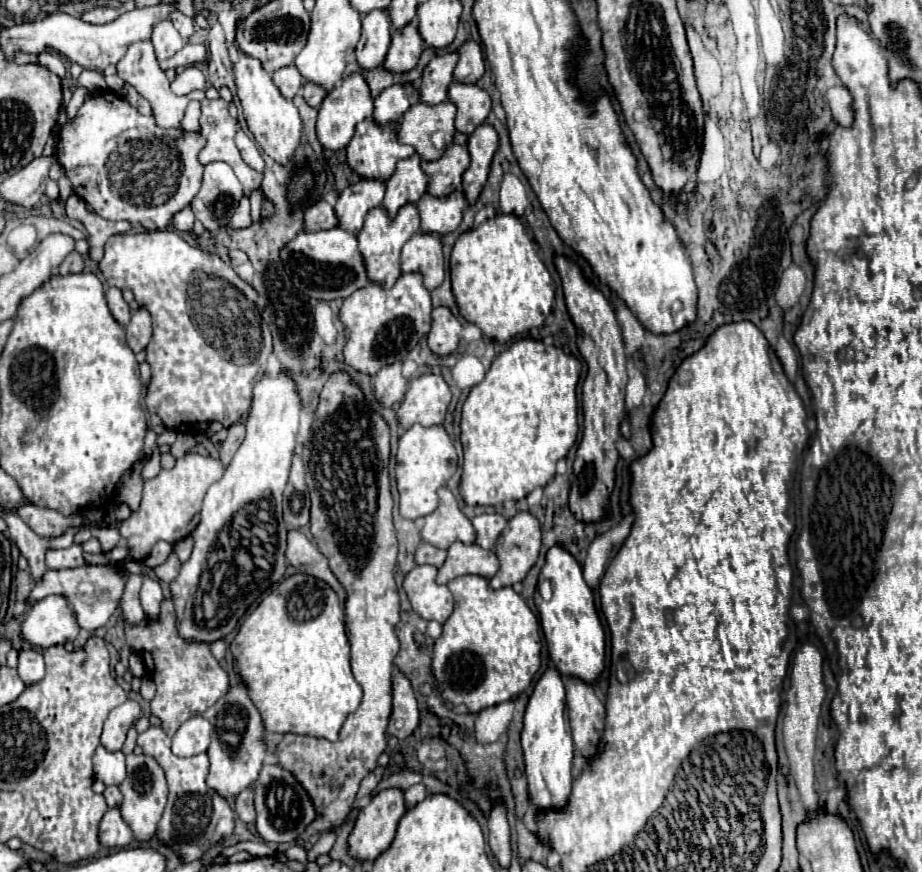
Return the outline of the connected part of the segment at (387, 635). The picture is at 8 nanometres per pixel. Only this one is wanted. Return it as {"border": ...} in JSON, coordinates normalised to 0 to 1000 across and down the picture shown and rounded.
{"border":[[[363,427],[348,447],[348,459],[326,525],[333,534],[333,560],[337,564],[337,612],[346,631],[357,640],[361,658],[376,677],[374,706],[381,736],[381,764],[387,782],[394,789],[392,807],[383,819],[376,821],[366,851],[342,849],[339,844],[326,842],[309,842],[298,858],[303,878],[313,883],[329,899],[329,904],[335,908],[342,922],[344,940],[326,959],[329,963],[337,963],[344,954],[355,954],[359,950],[370,947],[376,940],[392,894],[407,883],[409,869],[415,865],[420,856],[420,828],[424,819],[424,771],[426,771],[426,755],[433,748],[433,734],[426,722],[428,716],[433,713],[433,679],[426,663],[426,651],[431,644],[431,617],[424,599],[426,571],[422,564],[422,539],[420,539],[422,491],[418,482],[400,468],[400,463],[394,456],[394,450],[381,438],[381,433],[374,427]]]}

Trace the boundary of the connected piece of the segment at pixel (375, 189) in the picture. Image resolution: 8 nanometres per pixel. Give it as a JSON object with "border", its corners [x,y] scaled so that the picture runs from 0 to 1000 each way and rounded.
{"border":[[[389,206],[383,213],[376,213],[363,234],[363,248],[368,250],[368,261],[379,268],[389,268],[398,243],[407,236],[413,236],[418,222],[418,211],[407,206]]]}

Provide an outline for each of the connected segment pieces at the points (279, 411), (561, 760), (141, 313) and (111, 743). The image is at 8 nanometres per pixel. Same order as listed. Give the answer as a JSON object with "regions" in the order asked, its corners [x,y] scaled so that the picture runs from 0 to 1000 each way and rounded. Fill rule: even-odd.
{"regions":[[[[305,427],[300,433],[290,433],[285,431],[279,440],[277,440],[277,447],[274,447],[274,466],[270,470],[270,479],[266,484],[266,505],[261,507],[259,516],[255,518],[251,532],[246,534],[246,539],[242,541],[240,550],[233,553],[225,567],[222,567],[222,573],[220,573],[220,583],[218,583],[218,596],[214,601],[214,606],[209,608],[209,633],[207,633],[207,640],[203,644],[196,647],[196,654],[194,654],[194,661],[185,667],[185,688],[190,690],[190,704],[192,704],[192,722],[194,722],[194,729],[201,734],[201,736],[233,736],[240,732],[244,732],[255,720],[257,720],[259,709],[264,706],[262,698],[266,701],[268,697],[260,697],[260,701],[255,702],[243,718],[238,718],[238,722],[218,722],[216,718],[211,718],[209,713],[209,688],[211,688],[211,677],[216,674],[216,663],[218,663],[218,656],[220,656],[220,644],[225,644],[225,631],[229,631],[229,622],[233,622],[233,615],[238,612],[238,608],[268,578],[272,576],[283,576],[283,573],[292,573],[296,578],[296,585],[298,585],[298,596],[300,596],[300,610],[298,610],[298,646],[293,657],[294,667],[303,667],[308,663],[310,656],[310,641],[309,632],[311,628],[311,606],[309,606],[309,599],[307,599],[307,587],[305,587],[305,567],[309,562],[309,555],[311,555],[311,546],[313,546],[313,537],[316,537],[316,525],[318,525],[318,518],[320,518],[320,509],[322,509],[322,493],[324,493],[324,477],[326,477],[326,461],[324,461],[324,454],[322,454],[322,447],[320,447],[320,438],[313,433],[313,429]]],[[[593,766],[589,775],[582,780],[580,791],[574,800],[569,814],[569,833],[565,839],[564,851],[567,853],[569,867],[569,885],[574,894],[574,913],[580,929],[593,927],[611,927],[619,911],[619,872],[624,867],[619,835],[613,823],[613,784],[608,773],[602,766]]],[[[151,353],[144,360],[142,369],[136,374],[136,381],[138,381],[138,392],[146,406],[157,401],[162,390],[164,390],[164,362],[162,362],[162,358],[157,353]]],[[[138,803],[131,810],[123,812],[112,830],[110,856],[118,862],[129,862],[136,851],[138,837],[149,828],[151,819],[153,819],[153,814],[146,803]]]]}

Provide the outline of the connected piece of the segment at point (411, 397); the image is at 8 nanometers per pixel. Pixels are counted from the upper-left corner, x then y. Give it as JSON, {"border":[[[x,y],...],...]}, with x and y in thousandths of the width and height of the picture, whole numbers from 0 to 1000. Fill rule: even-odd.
{"border":[[[459,429],[444,438],[439,459],[431,470],[431,482],[437,493],[444,493],[448,486],[457,489],[480,486],[487,461],[489,450],[480,431]]]}

